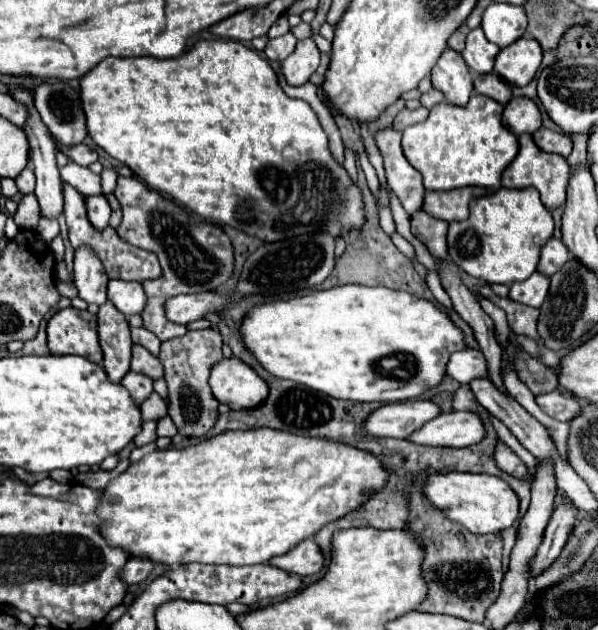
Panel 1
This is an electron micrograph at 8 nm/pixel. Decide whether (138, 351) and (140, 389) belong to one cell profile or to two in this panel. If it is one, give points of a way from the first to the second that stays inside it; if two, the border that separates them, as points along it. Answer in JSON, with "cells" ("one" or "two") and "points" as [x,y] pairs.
{"cells":"two","points":[[131,369],[134,372],[145,374],[147,377],[151,378],[151,381],[154,381]]}

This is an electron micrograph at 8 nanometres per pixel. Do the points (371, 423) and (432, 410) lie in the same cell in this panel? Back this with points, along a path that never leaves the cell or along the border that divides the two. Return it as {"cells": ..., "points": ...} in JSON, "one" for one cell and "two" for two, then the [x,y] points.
{"cells":"one","points":[[376,418]]}

